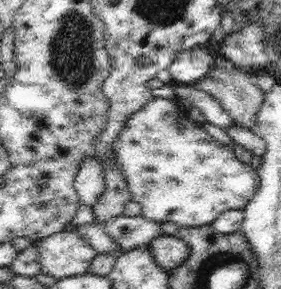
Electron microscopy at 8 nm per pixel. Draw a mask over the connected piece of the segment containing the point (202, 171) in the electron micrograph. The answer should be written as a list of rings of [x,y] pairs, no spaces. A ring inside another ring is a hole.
[[[163,97],[156,98],[149,106],[133,116],[130,123],[127,124],[122,139],[117,143],[116,149],[118,149],[119,164],[123,166],[123,172],[127,174],[127,180],[129,180],[134,200],[138,201],[144,208],[144,216],[159,223],[174,222],[180,226],[206,226],[215,224],[215,221],[217,221],[223,213],[227,213],[233,209],[245,210],[250,206],[261,187],[261,174],[259,174],[259,169],[253,169],[253,165],[243,163],[243,161],[237,157],[235,147],[217,141],[217,139],[205,129],[204,123],[195,121],[195,119],[190,116],[189,109],[183,107],[178,97],[172,99],[163,99]]]

